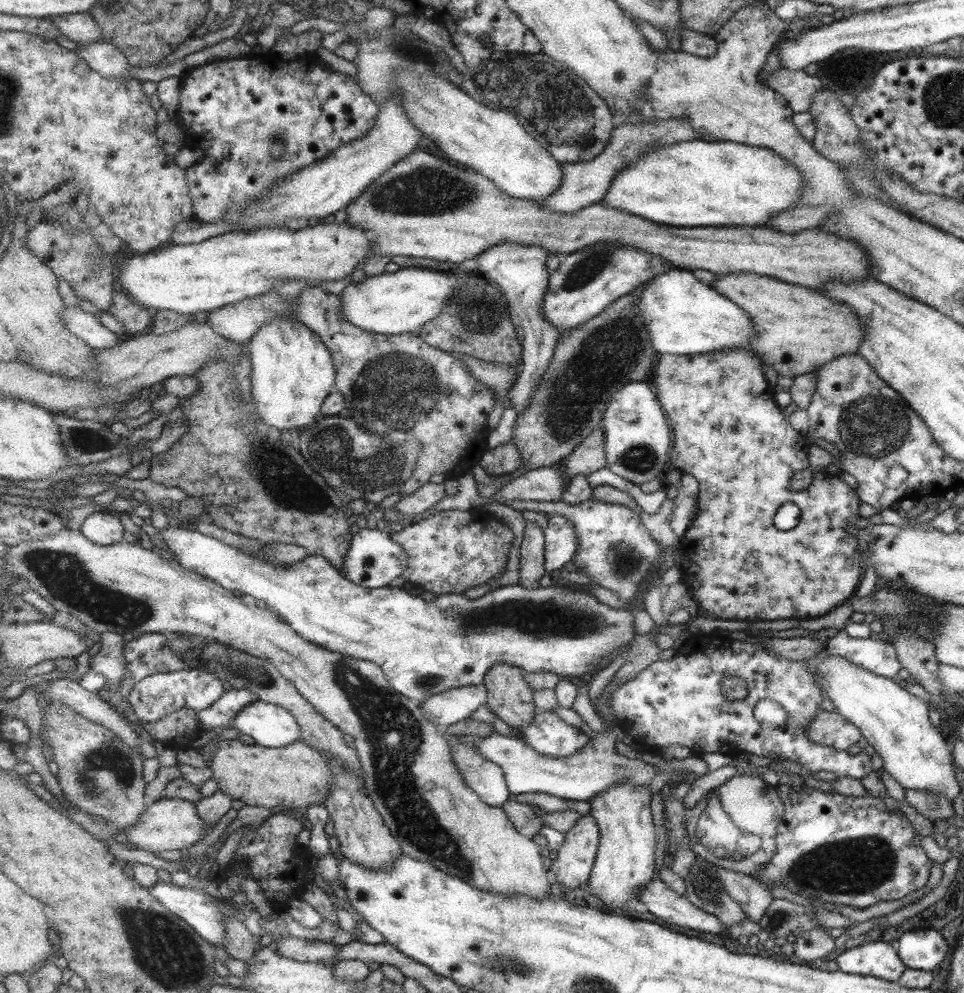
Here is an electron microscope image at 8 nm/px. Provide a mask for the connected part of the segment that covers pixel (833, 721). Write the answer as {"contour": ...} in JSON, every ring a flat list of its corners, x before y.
{"contour":[[817,711,807,730,809,740,815,744,828,745,837,751,847,750,861,735,856,725,835,711]]}

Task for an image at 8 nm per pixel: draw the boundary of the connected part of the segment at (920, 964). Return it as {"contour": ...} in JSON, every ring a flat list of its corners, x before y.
{"contour":[[913,930,904,932,897,940,897,955,913,970,929,972,947,954,947,944,936,930]]}

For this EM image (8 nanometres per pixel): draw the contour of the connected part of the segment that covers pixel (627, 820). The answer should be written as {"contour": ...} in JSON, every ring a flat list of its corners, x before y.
{"contour":[[619,781,616,785,607,787,593,797,589,797,588,804,591,806,589,815,595,818,599,825,600,841,596,850,595,863,593,864,591,875,586,884,590,889,590,894,597,897,605,906,607,912,616,915,645,916,636,903,636,892,645,884,653,882,656,875,653,875,653,850,655,850,655,826,651,822,649,814,649,788,638,787,627,781]]}

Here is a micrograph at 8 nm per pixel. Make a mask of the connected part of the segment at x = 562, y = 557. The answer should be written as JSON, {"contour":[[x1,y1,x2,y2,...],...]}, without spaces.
{"contour":[[560,514,547,516,544,534,543,568,544,574,557,573,561,568,568,567,575,556,575,529,571,521]]}

